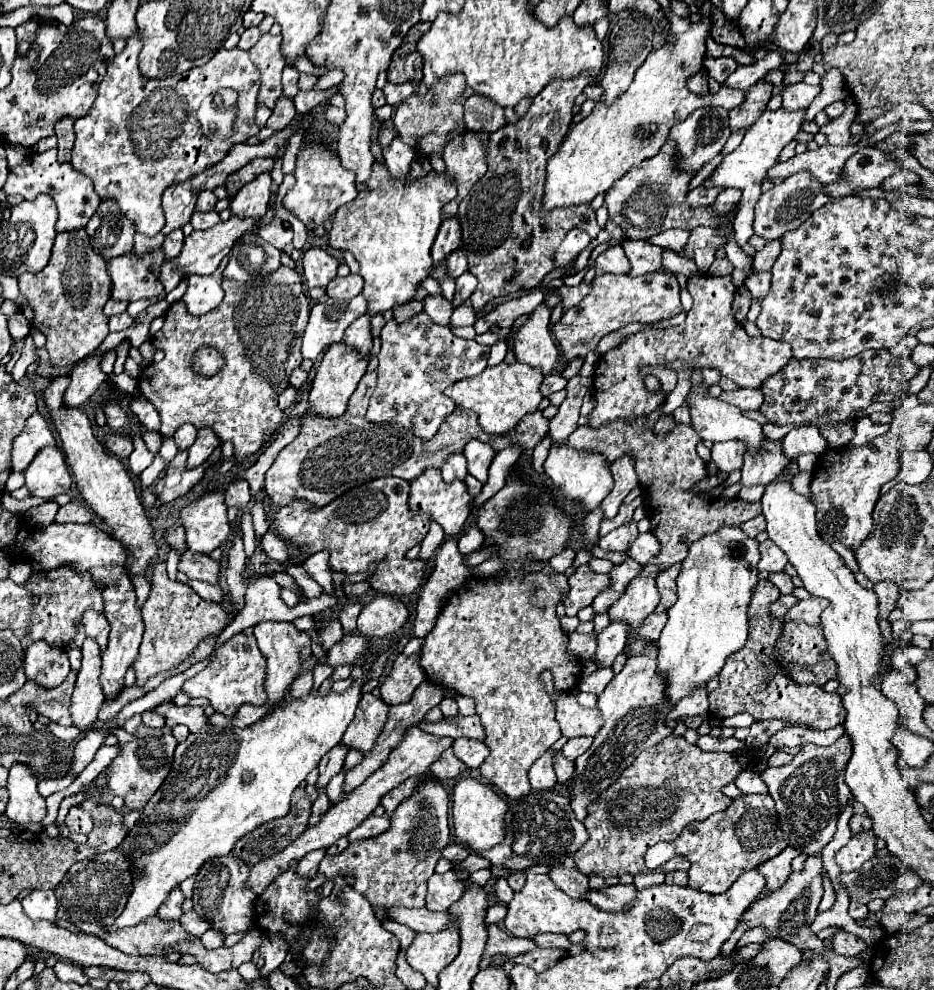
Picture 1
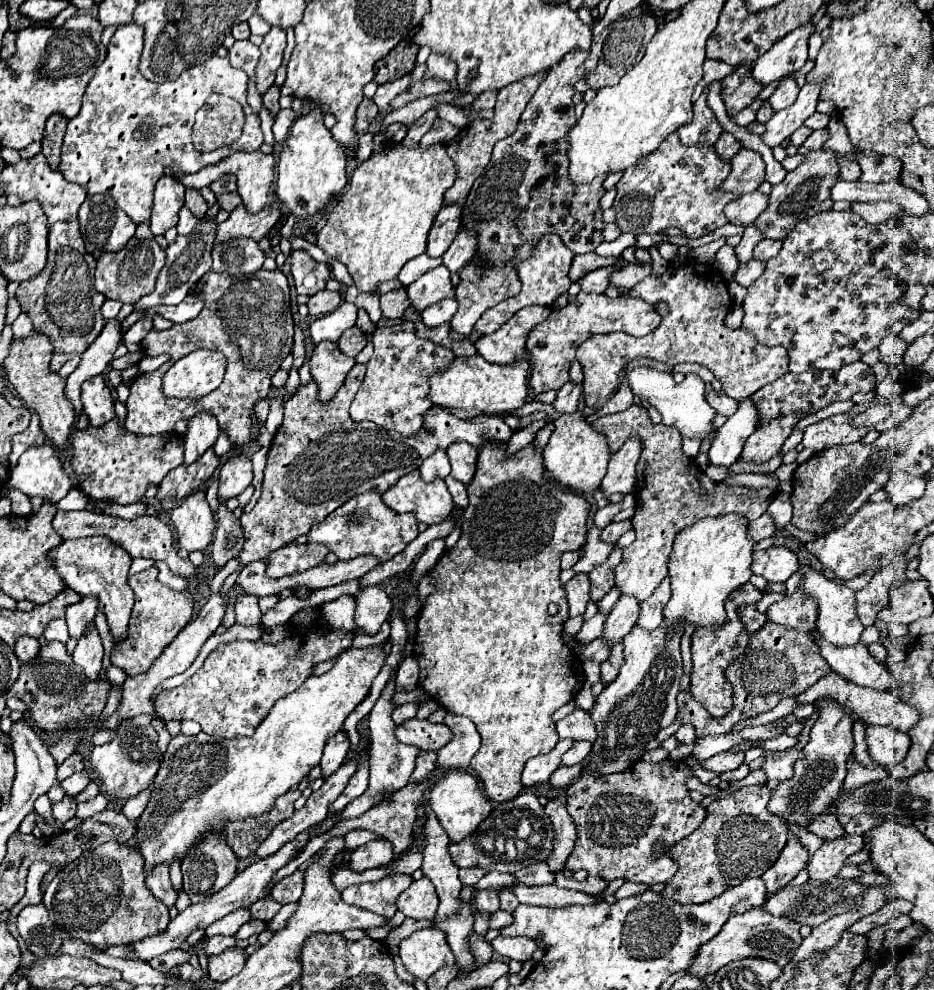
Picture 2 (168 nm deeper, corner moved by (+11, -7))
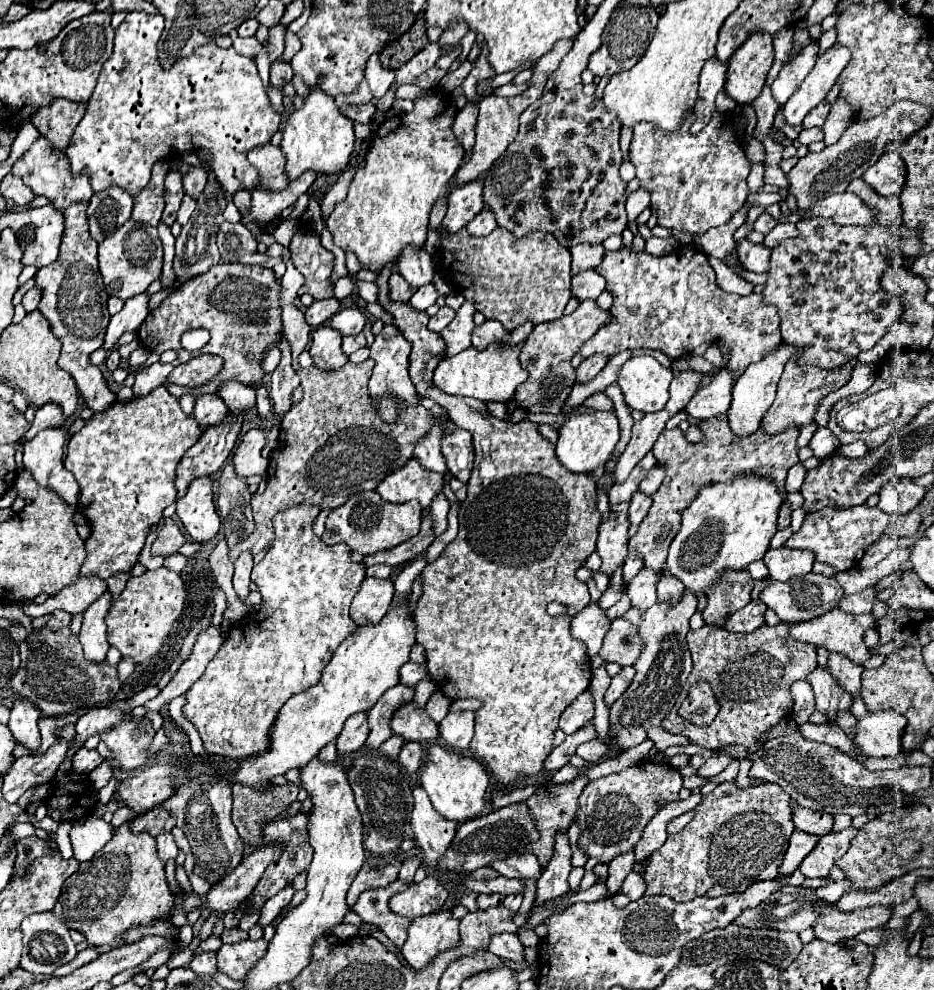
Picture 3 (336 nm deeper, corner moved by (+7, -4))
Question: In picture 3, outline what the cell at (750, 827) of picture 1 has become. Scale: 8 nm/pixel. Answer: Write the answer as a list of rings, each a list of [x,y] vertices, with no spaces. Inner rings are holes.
[[[724,782],[716,786],[702,802],[696,806],[694,818],[676,834],[668,834],[668,840],[648,856],[648,866],[644,870],[646,896],[670,896],[674,902],[688,902],[696,896],[718,898],[726,894],[744,892],[750,884],[758,880],[772,880],[778,876],[778,866],[788,848],[788,840],[794,832],[790,820],[792,808],[788,794],[776,784],[760,784],[754,788],[738,788],[734,782]]]

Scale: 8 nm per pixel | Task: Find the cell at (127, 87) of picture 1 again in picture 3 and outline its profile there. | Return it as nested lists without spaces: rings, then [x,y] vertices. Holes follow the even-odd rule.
[[[128,12],[124,22],[116,28],[114,52],[104,62],[96,90],[88,100],[88,110],[66,148],[66,156],[72,162],[74,174],[90,174],[94,192],[102,192],[110,186],[124,188],[132,196],[150,180],[150,170],[156,160],[166,160],[174,154],[210,150],[212,168],[218,182],[230,196],[238,190],[256,190],[260,186],[258,170],[252,168],[246,154],[248,150],[270,142],[272,134],[280,128],[280,114],[272,108],[264,84],[258,76],[256,62],[252,58],[236,54],[234,48],[218,48],[214,42],[198,46],[188,58],[180,58],[170,70],[164,70],[154,50],[164,30],[164,18],[160,14]]]

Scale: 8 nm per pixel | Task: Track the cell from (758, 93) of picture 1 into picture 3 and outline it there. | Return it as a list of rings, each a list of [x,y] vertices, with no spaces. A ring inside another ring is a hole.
[[[766,32],[750,34],[730,56],[726,94],[738,104],[750,104],[760,94],[772,62],[772,36]]]

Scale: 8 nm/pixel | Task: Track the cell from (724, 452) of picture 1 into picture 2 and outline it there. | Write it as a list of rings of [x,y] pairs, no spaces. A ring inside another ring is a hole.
[[[742,399],[738,411],[718,429],[718,437],[716,441],[712,441],[712,447],[708,451],[708,461],[720,467],[736,463],[740,457],[740,449],[744,447],[744,441],[756,431],[756,425],[756,407],[752,405],[752,401]]]

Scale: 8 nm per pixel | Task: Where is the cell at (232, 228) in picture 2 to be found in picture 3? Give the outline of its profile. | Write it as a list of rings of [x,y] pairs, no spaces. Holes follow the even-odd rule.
[[[304,172],[300,178],[292,180],[284,190],[280,192],[272,192],[272,190],[254,190],[252,192],[252,212],[248,216],[242,218],[244,224],[248,222],[262,222],[268,224],[274,218],[280,216],[280,212],[288,206],[292,206],[298,196],[302,196],[318,178],[316,172]]]

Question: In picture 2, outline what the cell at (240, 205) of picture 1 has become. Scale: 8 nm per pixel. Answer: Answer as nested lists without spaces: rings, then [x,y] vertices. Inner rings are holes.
[[[260,151],[234,153],[234,155],[222,159],[216,165],[208,165],[208,167],[200,169],[198,173],[190,173],[186,177],[180,177],[180,183],[184,183],[186,187],[192,187],[192,189],[202,189],[202,187],[208,187],[212,181],[220,179],[226,173],[238,177],[238,195],[240,195],[242,205],[248,213],[258,213],[266,207],[266,203],[270,201],[270,187],[272,187],[272,181],[274,181],[274,157],[264,155]]]

